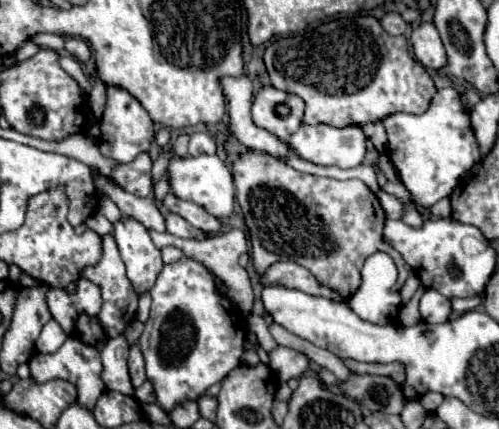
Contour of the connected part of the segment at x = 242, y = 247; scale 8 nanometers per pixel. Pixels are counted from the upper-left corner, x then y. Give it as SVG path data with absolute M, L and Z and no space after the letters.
M233 229L229 233L221 233L221 235L207 235L207 239L203 241L197 241L197 239L181 239L181 237L175 237L171 233L157 233L157 231L151 231L151 239L153 243L163 249L167 245L175 245L179 247L187 257L195 259L195 261L201 261L207 269L211 269L217 277L221 277L229 289L229 299L235 307L239 307L241 311L245 313L251 313L251 305L253 305L253 289L251 289L251 283L249 283L249 275L243 267L239 267L239 255L247 251L247 239L245 235L239 231L239 229Z

